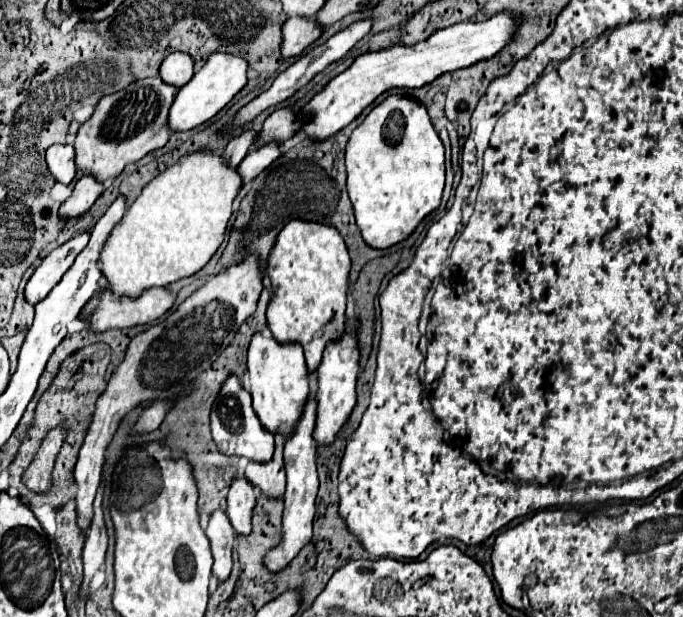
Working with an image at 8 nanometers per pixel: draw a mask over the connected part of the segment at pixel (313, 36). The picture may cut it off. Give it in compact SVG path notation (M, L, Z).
M289 18L283 28L283 40L281 40L281 56L283 58L295 58L301 56L301 52L311 46L319 36L321 36L323 28L319 28L319 24L311 18Z

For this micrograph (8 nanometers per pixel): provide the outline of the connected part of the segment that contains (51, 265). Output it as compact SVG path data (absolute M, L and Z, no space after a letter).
M81 232L77 234L73 240L65 242L63 246L55 248L43 262L41 266L33 272L33 276L29 278L27 286L25 286L25 298L31 304L37 304L39 300L43 300L53 288L55 284L59 284L59 278L63 278L63 274L71 268L71 264L75 262L77 254L87 246L91 232Z

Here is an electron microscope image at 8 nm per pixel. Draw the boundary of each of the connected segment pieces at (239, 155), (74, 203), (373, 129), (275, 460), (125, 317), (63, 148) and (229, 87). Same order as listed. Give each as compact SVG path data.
M245 130L241 136L231 138L229 144L227 144L227 148L225 148L223 154L221 154L223 162L227 162L227 166L231 166L231 168L237 168L239 162L241 162L241 160L247 156L247 152L251 150L255 134L257 134L257 130Z
M93 176L79 178L73 188L73 194L61 204L59 216L63 216L63 220L79 218L81 214L85 214L93 206L93 202L99 198L99 194L103 190L105 190L103 184L99 184Z
M391 94L377 104L347 142L347 190L363 240L373 248L389 248L405 240L433 212L445 184L445 148L425 106L413 98Z
M275 434L275 454L269 462L249 462L245 476L251 484L257 484L259 490L267 496L281 496L285 492L285 468L281 448L285 444L283 434Z
M103 288L103 290L95 292L95 296L85 304L79 318L83 322L87 322L87 328L91 328L93 332L105 332L105 330L111 330L111 328L131 328L135 324L153 322L159 316L163 316L171 308L171 304L173 304L173 294L167 292L165 288L147 288L137 298L115 296L115 292Z
M55 144L47 150L47 166L53 178L69 184L75 178L75 150L69 144Z
M215 52L209 56L205 66L195 72L195 76L189 80L189 84L181 86L171 110L169 110L169 130L171 132L181 132L181 130L191 130L209 118L213 118L225 104L231 102L231 98L247 84L247 62L239 56L231 54L221 54Z

